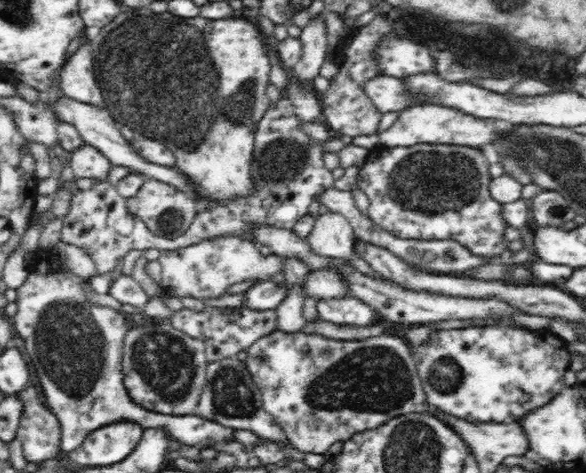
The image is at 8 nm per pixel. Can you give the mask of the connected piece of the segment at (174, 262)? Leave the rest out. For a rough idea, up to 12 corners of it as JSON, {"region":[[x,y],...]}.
{"region":[[218,235],[165,250],[166,297],[221,297],[234,283],[273,279],[286,258]]}

